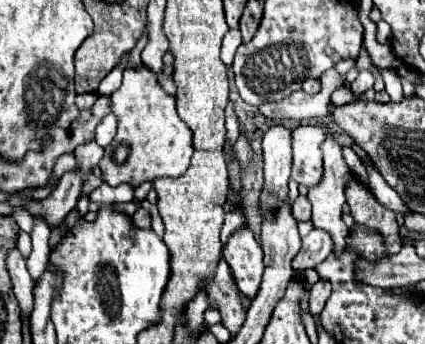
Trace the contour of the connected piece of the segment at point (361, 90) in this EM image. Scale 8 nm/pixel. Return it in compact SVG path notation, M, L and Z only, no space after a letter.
M361 72L361 74L357 76L357 80L355 80L349 88L351 88L351 92L353 92L355 96L361 96L361 94L365 94L369 88L373 88L373 82L375 82L375 78L373 78L371 72Z

